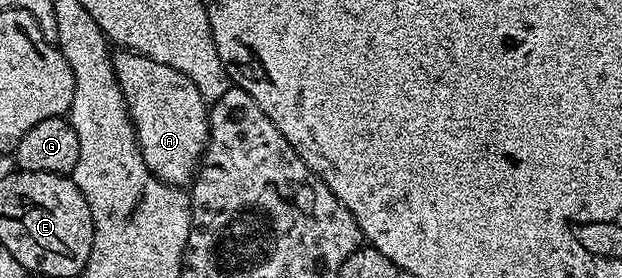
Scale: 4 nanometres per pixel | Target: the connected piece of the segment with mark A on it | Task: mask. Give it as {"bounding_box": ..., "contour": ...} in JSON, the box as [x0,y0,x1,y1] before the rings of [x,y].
{"bounding_box":[113,51,209,185],"contour":[[[118,51],[113,57],[113,72],[117,75],[117,84],[125,95],[129,119],[137,132],[137,144],[147,166],[165,184],[188,185],[205,155],[206,146],[209,145],[209,108],[203,94],[195,90],[195,82],[191,82],[187,74],[179,74],[179,70],[171,70],[171,66],[163,66],[163,62],[155,62],[138,52]]]}

